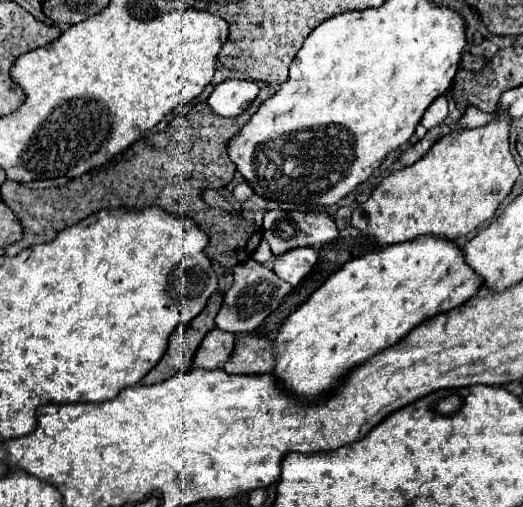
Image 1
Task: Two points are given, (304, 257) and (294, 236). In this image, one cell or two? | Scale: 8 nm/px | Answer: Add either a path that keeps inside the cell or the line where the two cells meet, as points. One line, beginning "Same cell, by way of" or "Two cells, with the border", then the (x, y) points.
Two cells, with the border (275, 256), (284, 254), (285, 252), (292, 250), (293, 248), (300, 248), (305, 246), (312, 246), (314, 248), (317, 248)

